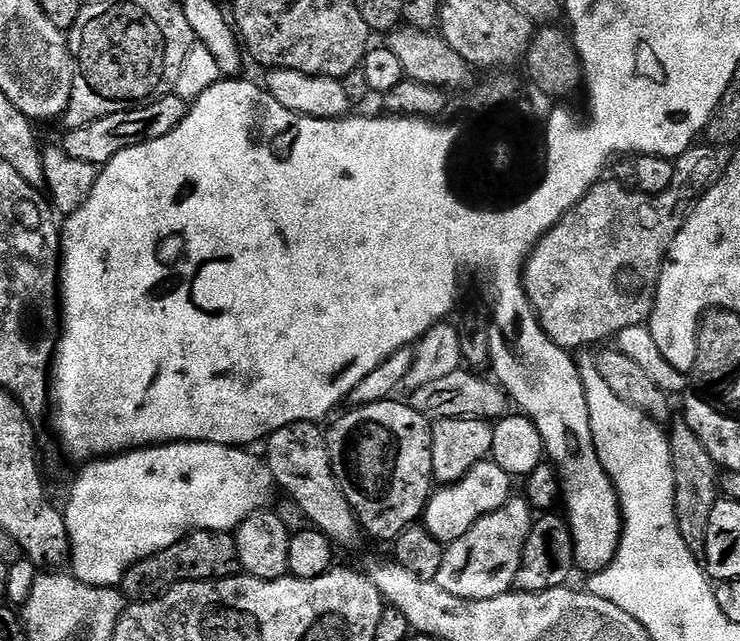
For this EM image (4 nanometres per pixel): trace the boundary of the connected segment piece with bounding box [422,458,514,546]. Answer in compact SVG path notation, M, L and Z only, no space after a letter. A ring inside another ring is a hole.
M491 458L484 460L478 466L474 466L474 470L470 470L457 484L440 486L433 491L424 508L424 528L430 530L430 534L434 534L434 538L438 538L440 544L453 544L458 538L462 538L462 534L466 534L466 530L470 530L470 526L474 526L474 522L498 510L510 499L513 495L512 484L513 477L509 476L506 470Z

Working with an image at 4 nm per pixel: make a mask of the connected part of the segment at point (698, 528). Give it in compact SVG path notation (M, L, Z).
M683 418L674 420L671 421L672 432L670 428L667 437L674 466L674 482L676 483L674 506L678 518L678 530L682 534L682 542L686 542L689 550L700 558L704 555L706 522L710 518L710 510L714 510L718 499L718 476L716 480L718 469L710 458L710 454L706 454L702 442L698 442L698 434L690 430L690 426Z

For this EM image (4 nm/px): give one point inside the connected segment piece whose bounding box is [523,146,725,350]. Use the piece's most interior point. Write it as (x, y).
(594, 273)

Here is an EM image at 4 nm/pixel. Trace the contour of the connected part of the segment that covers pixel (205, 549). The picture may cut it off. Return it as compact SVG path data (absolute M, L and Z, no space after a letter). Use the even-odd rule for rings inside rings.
M189 532L181 540L174 542L174 546L166 546L166 550L147 556L145 560L139 560L137 564L130 566L118 587L129 602L141 604L176 584L199 580L225 580L240 571L238 546L232 532Z

